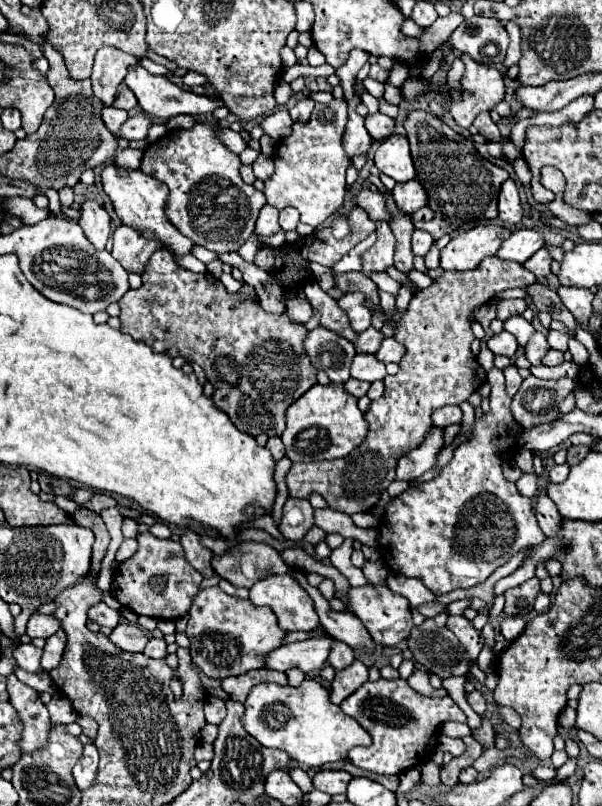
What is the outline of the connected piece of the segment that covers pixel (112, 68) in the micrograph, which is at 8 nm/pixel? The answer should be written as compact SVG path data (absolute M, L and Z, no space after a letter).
M101 47L97 51L91 83L93 83L93 95L103 105L113 105L117 89L131 67L131 61L139 59L117 47Z

